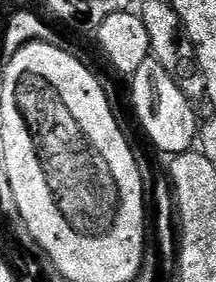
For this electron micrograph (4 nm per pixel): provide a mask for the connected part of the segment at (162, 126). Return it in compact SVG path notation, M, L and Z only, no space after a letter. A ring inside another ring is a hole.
M153 57L148 59L138 68L138 72L130 75L132 82L132 106L136 109L136 118L140 121L142 129L148 133L148 138L167 156L187 154L194 146L194 122L192 126L193 103L189 102L178 84L158 64Z

